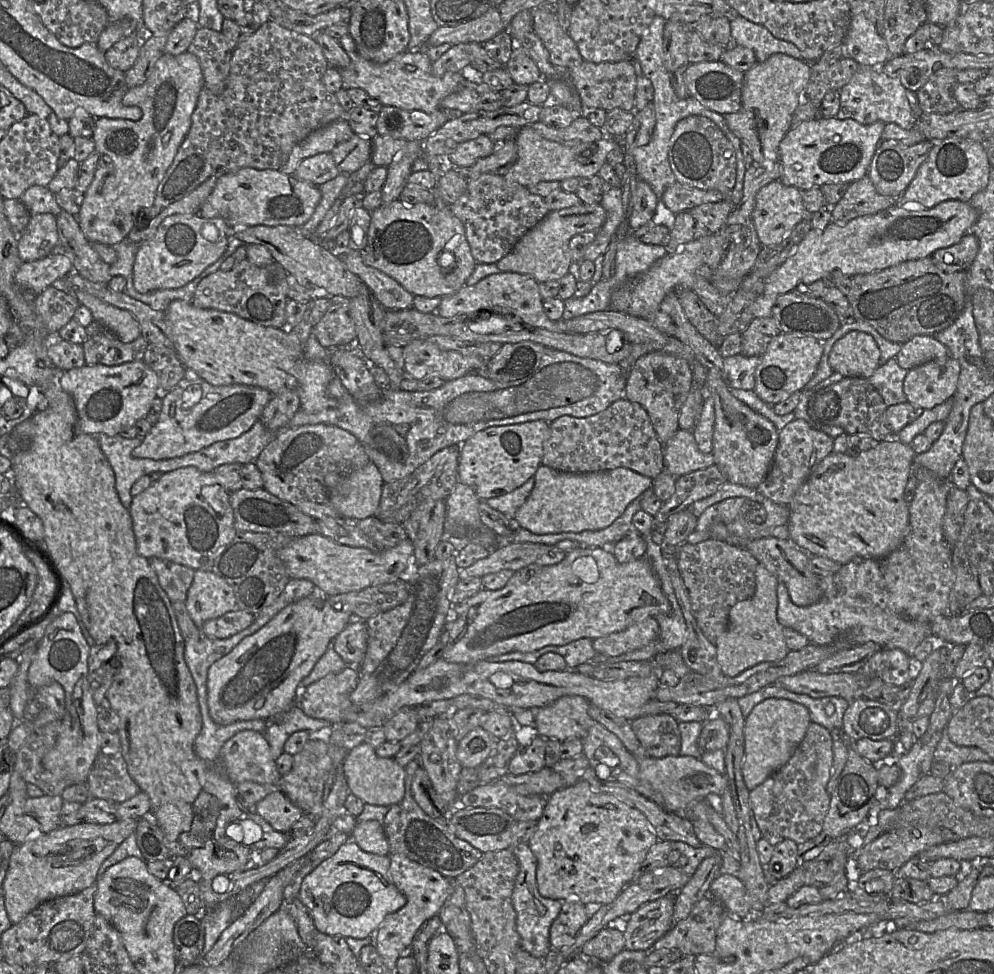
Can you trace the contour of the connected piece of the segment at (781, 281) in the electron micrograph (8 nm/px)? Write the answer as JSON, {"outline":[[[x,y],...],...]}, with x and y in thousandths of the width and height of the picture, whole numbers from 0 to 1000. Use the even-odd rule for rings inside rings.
{"outline":[[[953,205],[938,214],[926,216],[896,211],[881,220],[862,223],[848,231],[835,228],[828,237],[816,235],[800,259],[773,283],[767,302],[756,314],[756,320],[760,326],[774,325],[785,303],[822,287],[834,287],[838,280],[857,284],[936,264],[944,256],[963,251],[975,239],[983,224],[984,217],[975,208]]]}

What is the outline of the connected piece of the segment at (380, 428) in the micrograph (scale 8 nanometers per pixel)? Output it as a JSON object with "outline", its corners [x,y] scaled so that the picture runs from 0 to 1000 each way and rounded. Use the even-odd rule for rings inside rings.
{"outline":[[[549,356],[540,377],[529,387],[519,391],[501,392],[490,388],[486,383],[472,383],[432,401],[384,400],[383,409],[370,415],[359,414],[337,385],[329,400],[330,406],[338,412],[338,416],[319,424],[309,424],[301,420],[288,438],[299,439],[324,434],[354,445],[365,458],[373,474],[381,482],[385,495],[391,496],[410,489],[440,463],[452,458],[463,459],[478,445],[492,438],[538,431],[554,434],[567,426],[579,429],[599,426],[617,413],[628,409],[630,389],[631,383],[625,374],[611,374],[603,370],[585,368],[552,356]]]}

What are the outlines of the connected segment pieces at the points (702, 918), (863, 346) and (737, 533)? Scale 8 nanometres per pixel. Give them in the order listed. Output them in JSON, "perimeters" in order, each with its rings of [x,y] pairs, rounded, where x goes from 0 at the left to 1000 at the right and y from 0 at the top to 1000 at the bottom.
{"perimeters":[[[[712,918],[698,928],[690,943],[660,966],[656,974],[681,974],[690,983],[715,979],[720,956],[730,938],[728,930]]],[[[856,340],[837,356],[833,373],[849,388],[873,389],[884,375],[885,359],[879,347],[865,340]]],[[[762,505],[756,510],[732,511],[713,520],[701,531],[700,545],[714,545],[718,538],[726,537],[733,546],[733,550],[727,556],[741,562],[751,562],[753,557],[765,552],[795,553],[794,535],[794,520],[781,517]]]]}

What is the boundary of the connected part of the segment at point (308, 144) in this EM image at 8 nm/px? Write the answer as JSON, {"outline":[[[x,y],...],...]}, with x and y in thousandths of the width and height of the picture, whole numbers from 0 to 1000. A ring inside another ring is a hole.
{"outline":[[[339,122],[315,136],[300,147],[293,155],[289,165],[281,174],[287,179],[296,179],[302,166],[322,157],[332,157],[335,152],[351,144],[356,139],[347,122]]]}

